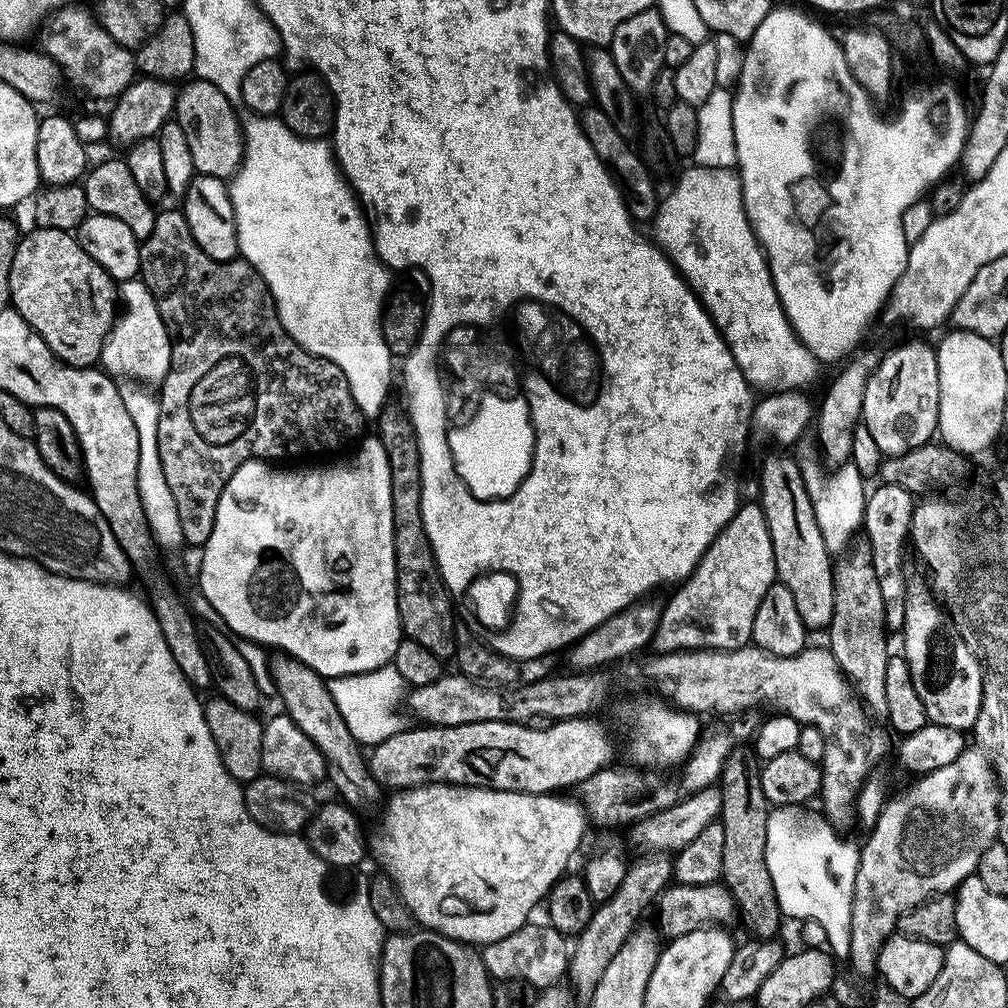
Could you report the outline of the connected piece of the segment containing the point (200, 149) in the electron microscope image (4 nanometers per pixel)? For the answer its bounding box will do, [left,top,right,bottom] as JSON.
[174,78,244,181]

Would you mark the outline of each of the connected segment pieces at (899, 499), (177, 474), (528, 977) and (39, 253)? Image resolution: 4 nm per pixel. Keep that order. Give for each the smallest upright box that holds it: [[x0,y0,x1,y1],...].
[[862,483,914,630],[139,211,366,546],[483,922,570,989],[8,227,118,368]]

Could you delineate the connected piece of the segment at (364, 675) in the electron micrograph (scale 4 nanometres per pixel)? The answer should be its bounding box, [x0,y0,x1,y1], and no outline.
[327,663,406,746]

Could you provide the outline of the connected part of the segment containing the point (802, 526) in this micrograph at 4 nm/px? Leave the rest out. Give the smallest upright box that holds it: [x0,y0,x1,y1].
[758,456,836,629]

